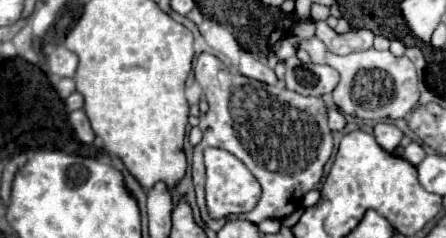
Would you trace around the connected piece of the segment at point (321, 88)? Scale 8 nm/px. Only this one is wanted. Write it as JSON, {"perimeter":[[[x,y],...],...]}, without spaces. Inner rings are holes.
{"perimeter":[[[282,40],[276,58],[286,66],[286,88],[304,96],[322,96],[336,88],[338,72],[324,64],[302,64],[296,58],[296,48]]]}

